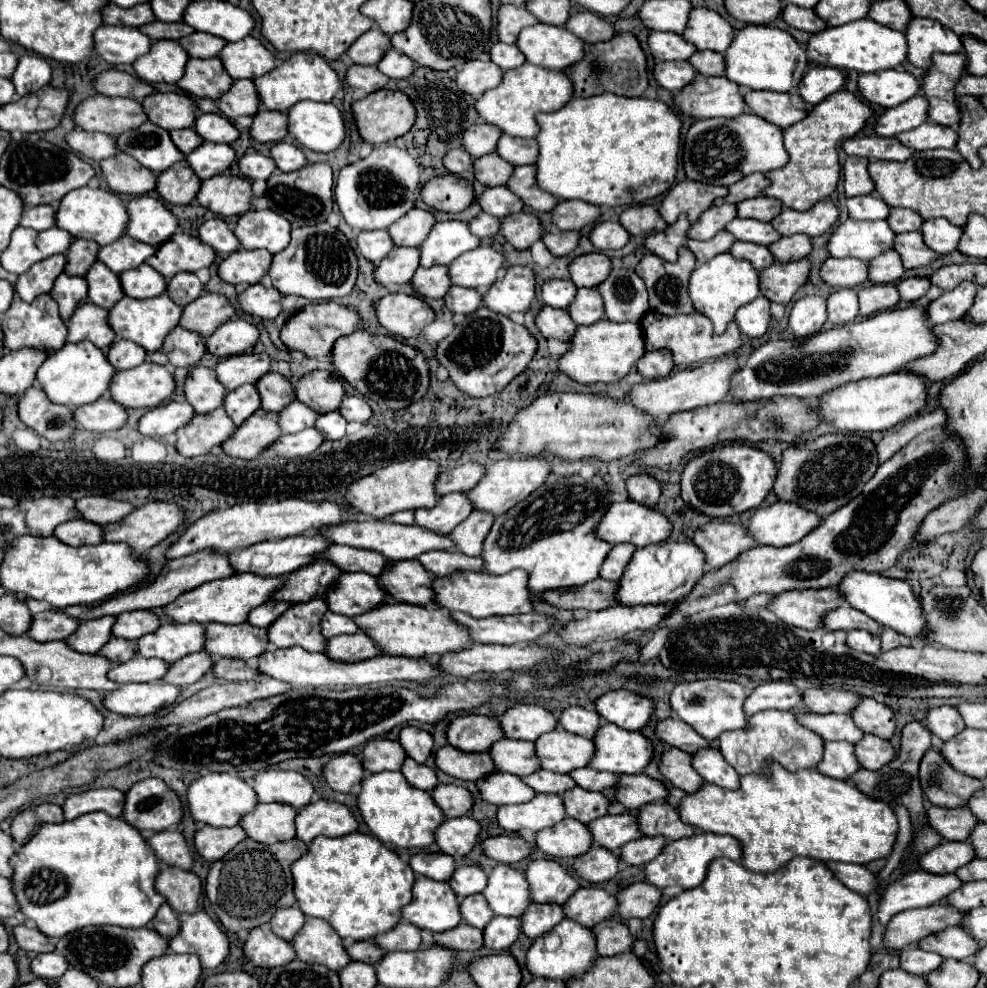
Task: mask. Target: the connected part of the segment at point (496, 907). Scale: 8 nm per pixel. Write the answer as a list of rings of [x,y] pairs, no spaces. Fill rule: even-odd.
[[[498,864],[490,872],[488,886],[482,894],[496,916],[522,916],[532,902],[524,874],[506,864]]]

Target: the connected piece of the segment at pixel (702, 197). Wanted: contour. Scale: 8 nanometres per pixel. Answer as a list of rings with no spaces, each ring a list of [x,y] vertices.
[[[684,180],[668,190],[658,212],[668,224],[674,224],[680,214],[686,214],[688,222],[694,224],[698,220],[698,216],[712,206],[714,198],[720,198],[726,194],[728,194],[728,190],[722,186]]]

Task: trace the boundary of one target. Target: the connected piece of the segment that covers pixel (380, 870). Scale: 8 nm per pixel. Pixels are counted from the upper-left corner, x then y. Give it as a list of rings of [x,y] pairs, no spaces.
[[[352,832],[342,838],[326,838],[318,836],[308,846],[308,852],[292,864],[294,892],[298,900],[298,908],[304,916],[314,916],[326,920],[342,938],[352,940],[372,940],[380,932],[388,932],[400,922],[400,908],[412,900],[412,884],[414,872],[412,868],[398,858],[394,850],[386,850],[386,846],[362,832]]]

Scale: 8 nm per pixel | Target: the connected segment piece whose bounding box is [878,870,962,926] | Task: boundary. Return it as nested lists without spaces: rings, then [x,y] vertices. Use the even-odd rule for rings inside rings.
[[[912,870],[904,874],[900,880],[890,882],[878,902],[878,920],[884,926],[892,916],[898,912],[910,910],[910,908],[922,908],[932,906],[940,900],[944,900],[950,892],[954,892],[962,882],[956,878],[956,874],[930,874],[924,870]]]

